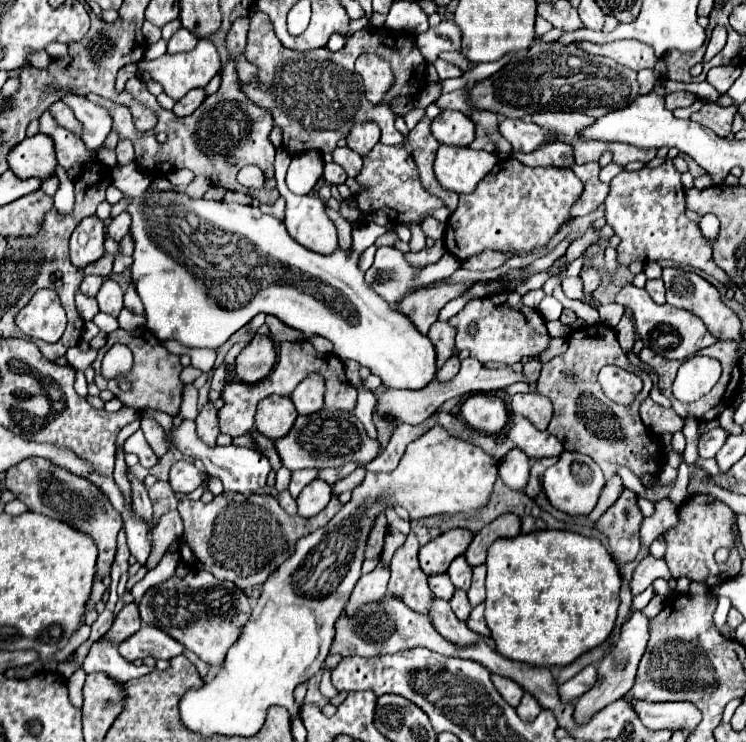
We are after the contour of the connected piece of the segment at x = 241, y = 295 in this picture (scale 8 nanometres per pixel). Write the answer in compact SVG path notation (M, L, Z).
M136 164L112 168L112 182L116 184L116 188L120 188L120 190L124 192L124 196L132 198L132 204L128 206L128 212L130 212L130 216L132 216L132 228L130 228L130 232L132 232L132 238L136 238L136 240L134 240L136 246L134 246L134 254L132 254L134 264L132 264L130 272L132 272L132 280L134 280L134 284L136 284L136 290L138 290L142 302L144 302L144 310L146 310L146 318L148 318L146 326L158 336L158 340L166 340L166 338L168 338L168 340L178 340L178 342L180 342L182 346L186 346L186 348L210 348L210 350L216 350L216 348L220 348L234 332L238 332L244 324L248 324L258 312L266 312L266 314L278 316L280 320L284 320L284 324L288 324L288 326L292 326L292 328L296 328L296 330L302 330L306 338L312 336L312 334L320 334L320 336L328 338L328 340L334 344L334 354L336 354L340 360L356 360L356 362L360 362L362 366L368 366L368 368L372 370L372 374L380 376L382 382L384 382L386 386L390 386L390 388L410 388L410 390L418 390L418 388L424 388L424 386L434 378L434 374L436 374L436 352L434 352L434 346L432 346L432 342L428 340L428 336L422 336L422 334L414 328L414 324L410 324L410 320L408 320L404 314L400 314L396 308L392 308L390 304L386 304L376 292L372 292L372 290L366 286L366 282L364 282L364 272L358 268L358 256L360 256L360 252L366 250L368 246L372 246L378 236L382 236L384 232L390 232L395 226L394 223L391 225L392 222L389 222L388 226L376 226L370 216L362 216L360 222L358 222L358 224L354 226L354 230L352 230L352 238L354 238L354 242L352 242L352 254L348 256L348 252L336 250L336 252L330 254L330 256L322 256L322 254L310 252L308 248L302 248L302 246L296 244L294 240L292 240L292 244L290 244L290 240L288 240L290 236L288 236L288 232L286 232L286 226L284 226L280 220L276 220L274 216L262 214L260 208L256 208L256 206L226 204L226 202L204 200L204 198L194 200L194 198L188 198L188 196L182 194L182 192L154 192L154 194L148 194L148 186L150 186L150 182L152 182L152 176L148 176L148 174L144 174L142 170L138 170Z

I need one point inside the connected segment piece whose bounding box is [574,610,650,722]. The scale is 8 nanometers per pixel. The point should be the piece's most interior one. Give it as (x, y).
(616, 672)

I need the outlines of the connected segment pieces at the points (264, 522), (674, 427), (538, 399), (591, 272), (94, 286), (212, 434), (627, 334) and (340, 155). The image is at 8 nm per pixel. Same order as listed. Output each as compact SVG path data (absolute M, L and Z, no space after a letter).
M224 492L214 496L210 504L180 500L178 512L184 520L184 534L180 538L182 562L194 570L208 570L218 580L230 580L238 588L254 588L266 582L266 578L292 554L294 542L316 528L324 526L338 510L340 502L336 496L328 506L312 518L286 514L278 500L268 494L252 494L252 498L238 492Z
M646 398L640 406L642 422L654 432L654 434L674 434L684 428L684 418L680 418L672 408L664 408L656 404L652 398Z
M528 392L528 394L516 394L510 400L510 410L514 414L522 414L528 418L536 428L546 430L550 418L552 418L552 402L538 394L538 392Z
M584 266L582 268L582 272L580 272L580 278L582 278L582 282L584 285L584 294L587 299L591 301L591 303L598 309L601 304L599 301L592 297L592 292L598 288L598 284L600 284L600 274L594 270L594 268L590 268L590 266Z
M84 276L82 284L80 284L80 290L86 296L96 296L98 290L100 290L100 286L102 286L102 282L104 282L104 278L100 278L100 276Z
M206 404L200 410L200 414L196 418L196 434L210 448L216 446L216 438L218 438L220 430L218 430L218 422L216 422L216 408L212 408L212 404Z
M623 315L619 324L614 329L618 342L625 354L628 354L634 347L637 339L633 322L626 315Z
M348 146L336 148L332 152L332 156L334 156L334 162L340 164L348 176L358 176L358 172L362 170L362 156L356 154L354 150L350 150Z

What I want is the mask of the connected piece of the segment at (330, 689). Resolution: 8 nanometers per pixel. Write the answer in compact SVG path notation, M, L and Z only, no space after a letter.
M326 668L323 669L323 676L319 684L319 690L322 692L322 694L324 694L324 696L327 696L330 699L339 693L339 691L332 685L331 671Z

